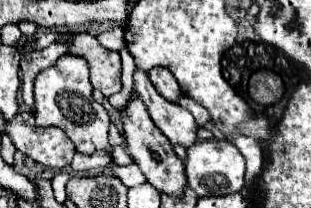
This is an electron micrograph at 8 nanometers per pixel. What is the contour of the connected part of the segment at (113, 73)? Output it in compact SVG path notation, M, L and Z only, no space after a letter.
M87 32L57 38L55 44L67 44L67 54L87 60L91 70L91 84L103 96L111 96L121 88L121 56L115 50L105 50L99 40Z

